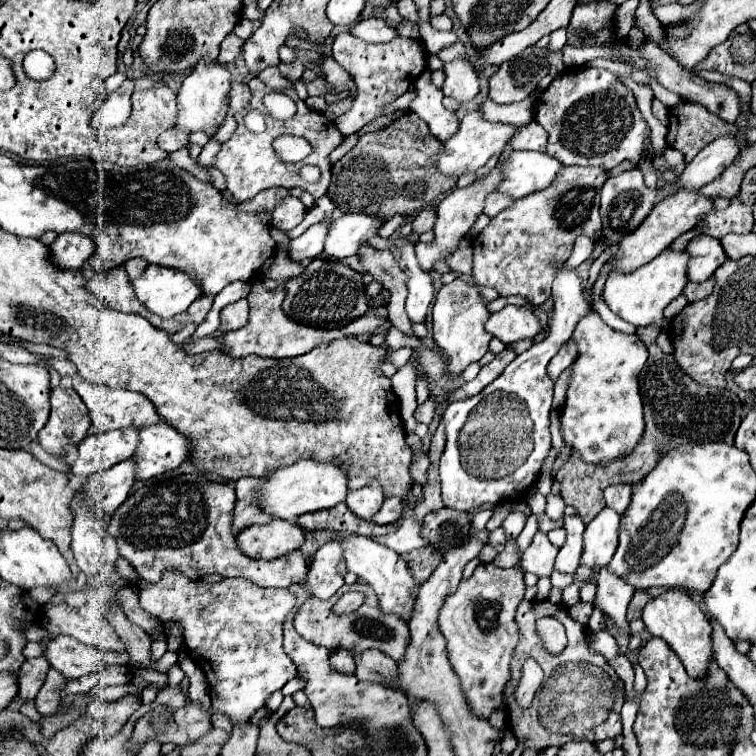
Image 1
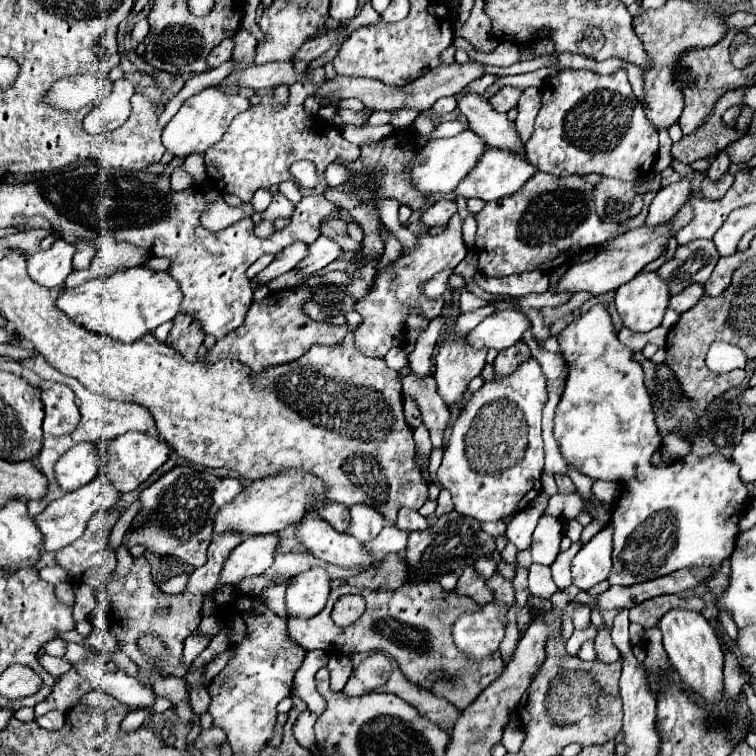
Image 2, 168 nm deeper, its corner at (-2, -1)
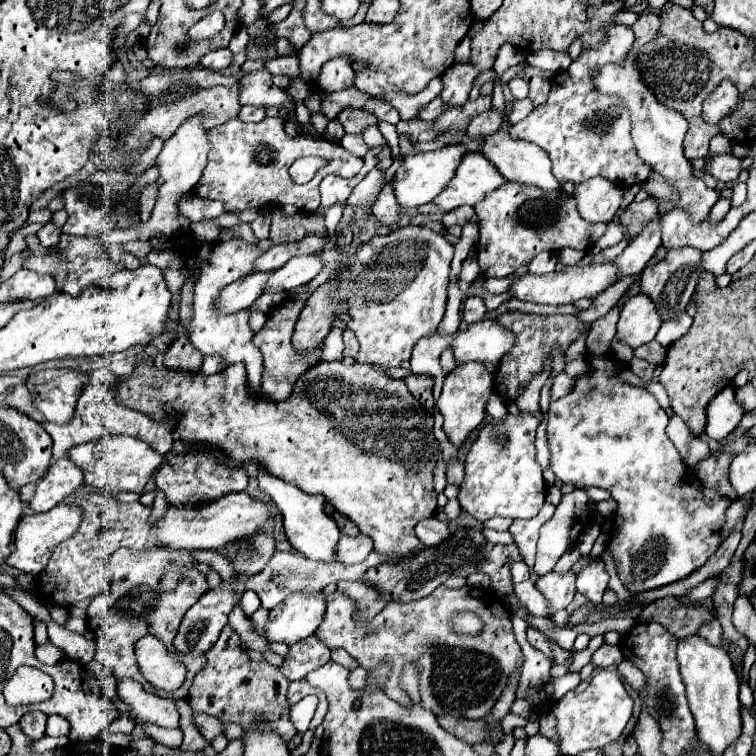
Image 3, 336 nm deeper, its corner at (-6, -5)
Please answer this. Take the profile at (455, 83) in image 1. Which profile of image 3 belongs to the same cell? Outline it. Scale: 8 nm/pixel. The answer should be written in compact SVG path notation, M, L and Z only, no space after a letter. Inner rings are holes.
M510 124L500 126L500 130L496 130L490 136L484 136L484 140L482 140L482 154L510 182L532 184L532 186L538 186L538 188L544 188L544 190L560 190L558 180L550 172L550 158L548 158L548 154L544 154L544 150L540 150L540 146L536 146L532 142L524 142L520 138L512 138L510 136Z

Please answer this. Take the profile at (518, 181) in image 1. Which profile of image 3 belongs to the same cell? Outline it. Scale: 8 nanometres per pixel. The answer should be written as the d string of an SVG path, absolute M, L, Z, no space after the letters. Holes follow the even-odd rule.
M468 152L446 190L436 196L434 204L446 212L462 204L476 206L476 202L484 200L490 190L498 190L506 182L508 180L496 170L496 166L492 166L492 162L488 162L488 158L484 158L482 152Z

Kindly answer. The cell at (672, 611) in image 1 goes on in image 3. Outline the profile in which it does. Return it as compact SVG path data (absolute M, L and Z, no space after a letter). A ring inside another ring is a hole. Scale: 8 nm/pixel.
M686 636L678 640L680 674L686 684L686 698L696 722L700 740L714 752L722 754L728 744L740 736L740 700L738 700L738 676L732 668L732 660L724 648L712 646L706 638Z

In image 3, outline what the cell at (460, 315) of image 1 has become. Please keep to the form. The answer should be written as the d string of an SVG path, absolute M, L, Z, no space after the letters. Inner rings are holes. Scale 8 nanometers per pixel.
M464 362L464 364L458 364L450 374L446 374L442 394L436 402L436 406L444 416L444 432L456 448L466 440L466 436L476 426L482 424L486 400L492 392L492 384L494 384L494 376L486 370L486 366L482 362Z

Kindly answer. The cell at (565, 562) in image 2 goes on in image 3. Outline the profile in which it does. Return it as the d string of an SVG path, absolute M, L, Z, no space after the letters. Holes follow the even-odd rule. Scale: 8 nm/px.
M552 570L552 572L544 574L544 576L540 576L540 580L536 582L536 588L550 602L550 614L554 614L560 608L566 608L572 602L574 594L576 594L574 582L576 582L574 570L568 570L564 574Z

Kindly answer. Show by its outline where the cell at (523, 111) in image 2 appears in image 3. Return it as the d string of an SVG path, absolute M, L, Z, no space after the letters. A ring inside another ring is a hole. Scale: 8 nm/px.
M524 98L524 100L516 100L516 102L514 102L514 110L512 110L512 114L508 116L508 120L510 120L512 124L516 124L516 122L524 120L532 110L534 110L532 100L528 100L528 98Z

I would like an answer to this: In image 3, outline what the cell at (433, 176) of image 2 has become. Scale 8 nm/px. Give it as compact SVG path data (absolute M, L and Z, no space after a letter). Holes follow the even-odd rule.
M406 134L400 136L400 150L404 152L404 162L396 172L396 190L394 192L396 192L398 204L404 208L422 206L422 204L432 202L436 198L436 194L440 194L440 190L444 190L444 186L448 186L448 182L452 180L452 174L456 172L456 166L460 166L460 158L464 158L464 154L466 154L464 144L450 144L440 150L434 150L434 152L418 152L418 150L414 150L414 146Z

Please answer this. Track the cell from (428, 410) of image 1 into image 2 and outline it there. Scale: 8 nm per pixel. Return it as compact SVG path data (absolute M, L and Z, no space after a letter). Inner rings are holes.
M412 370L402 378L402 388L408 396L412 396L418 402L418 408L422 412L424 424L430 430L430 438L432 438L432 446L434 448L442 448L442 440L444 440L444 430L448 426L450 420L450 412L448 406L444 404L444 400L440 398L440 394L436 392L436 382L432 372L424 378L420 378L418 374L414 374Z

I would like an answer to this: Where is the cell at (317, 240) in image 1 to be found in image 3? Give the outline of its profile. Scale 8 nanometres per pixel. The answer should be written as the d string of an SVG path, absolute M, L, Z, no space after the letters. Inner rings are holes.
M274 270L252 272L252 274L232 282L232 284L228 284L218 298L218 308L224 310L226 314L250 308L260 298L260 294L264 292L264 286L272 274L274 274Z

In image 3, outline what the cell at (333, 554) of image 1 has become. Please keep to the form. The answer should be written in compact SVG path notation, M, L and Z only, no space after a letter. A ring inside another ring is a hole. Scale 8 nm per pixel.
M290 594L280 606L270 612L266 638L294 644L316 632L326 612L326 594Z

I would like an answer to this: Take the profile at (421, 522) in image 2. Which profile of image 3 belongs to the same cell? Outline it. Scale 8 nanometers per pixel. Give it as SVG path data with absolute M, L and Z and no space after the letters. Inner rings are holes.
M424 518L422 522L418 522L416 526L416 536L420 538L420 542L424 546L436 546L442 540L446 540L450 536L450 530L446 526L446 522L440 522L438 518Z

